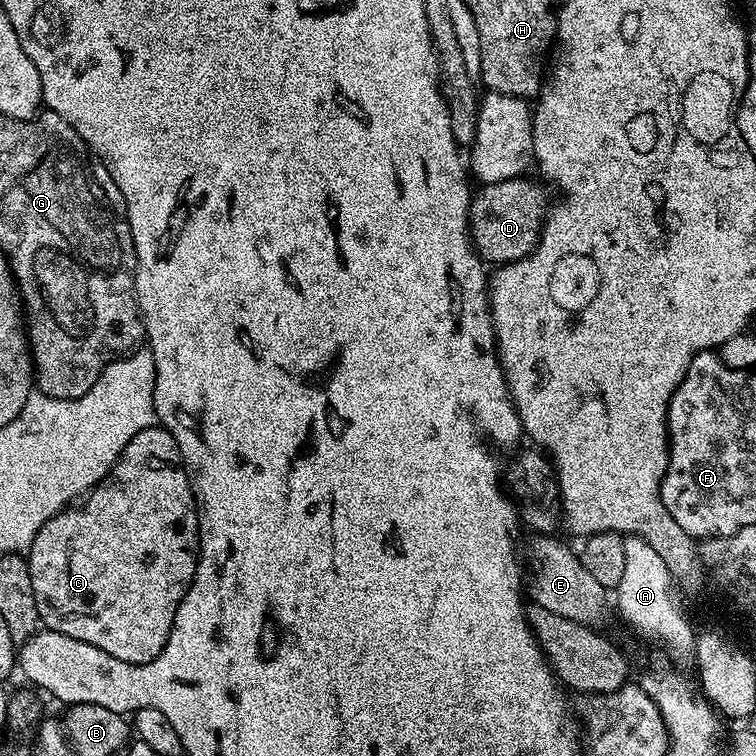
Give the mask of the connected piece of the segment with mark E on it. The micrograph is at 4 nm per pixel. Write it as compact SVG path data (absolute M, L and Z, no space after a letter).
M536 534L532 536L533 540L528 544L528 560L532 563L532 572L530 568L530 588L532 584L531 599L542 605L546 610L554 610L554 614L562 614L562 618L570 618L570 622L584 624L587 628L599 629L600 624L608 620L608 604L610 608L610 592L602 586L602 582L596 581L594 577L582 566L580 557L575 547L571 548L568 544L556 540L552 534Z

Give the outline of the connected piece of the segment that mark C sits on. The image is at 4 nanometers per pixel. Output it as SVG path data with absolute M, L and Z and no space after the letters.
M153 426L134 434L134 438L130 438L126 450L122 450L111 472L83 497L79 506L69 506L54 518L50 518L50 522L46 522L42 530L38 530L34 542L27 550L26 559L30 566L30 582L34 582L34 602L38 602L41 625L49 632L78 638L78 642L90 642L90 646L98 646L98 650L106 650L106 654L111 654L122 662L145 664L158 658L158 654L162 654L170 638L170 630L174 626L174 614L186 590L192 585L192 579L196 573L196 551L199 543L200 523L196 517L196 500L192 496L192 487L188 481L188 475L184 473L180 451L174 438L162 426Z

